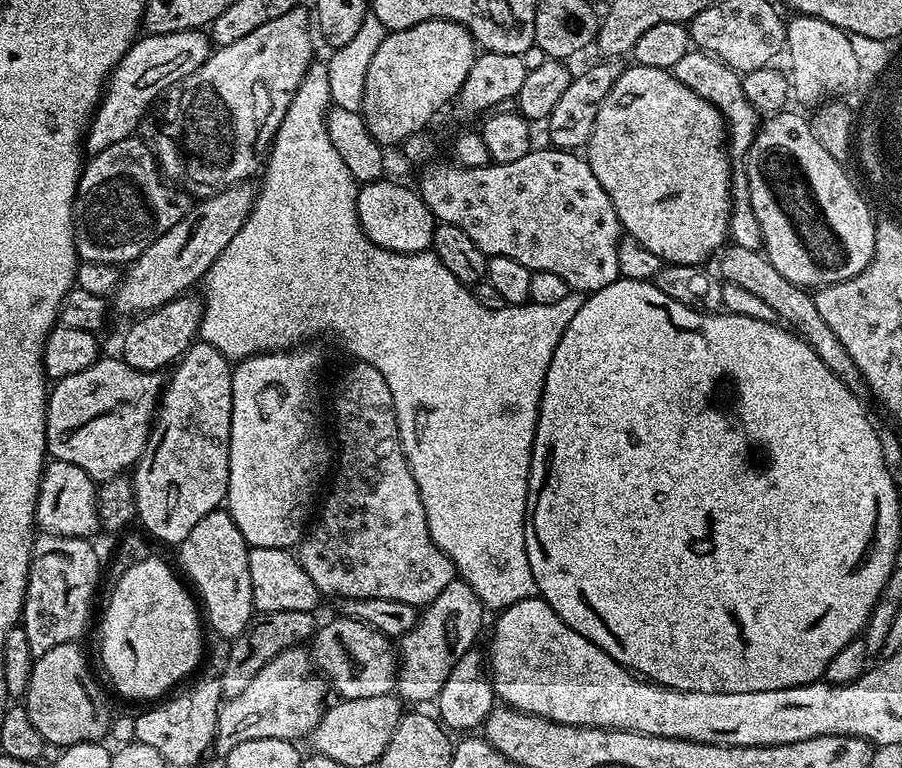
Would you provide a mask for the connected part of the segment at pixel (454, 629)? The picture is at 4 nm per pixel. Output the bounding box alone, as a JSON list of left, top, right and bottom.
[395,578,486,706]

